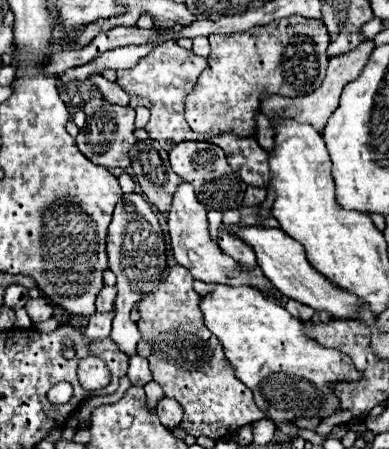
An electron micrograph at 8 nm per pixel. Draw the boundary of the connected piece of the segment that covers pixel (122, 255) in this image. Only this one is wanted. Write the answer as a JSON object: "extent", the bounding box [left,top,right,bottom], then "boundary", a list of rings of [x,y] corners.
{"extent":[106,193,168,355],"boundary":[[[140,193],[122,195],[122,199],[116,203],[114,217],[112,217],[112,223],[108,229],[106,249],[108,249],[110,269],[114,271],[114,275],[118,279],[118,283],[116,283],[118,297],[114,301],[116,317],[114,317],[110,339],[126,355],[132,355],[132,353],[136,353],[136,345],[140,341],[140,331],[138,331],[136,323],[130,319],[130,311],[152,289],[156,289],[162,273],[166,271],[166,259],[168,259],[166,241],[164,241],[164,233],[162,233],[158,215],[152,211],[150,203]]]}

